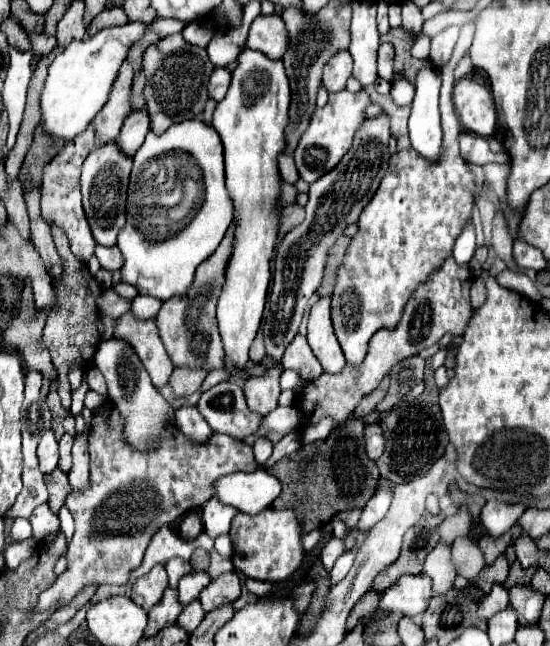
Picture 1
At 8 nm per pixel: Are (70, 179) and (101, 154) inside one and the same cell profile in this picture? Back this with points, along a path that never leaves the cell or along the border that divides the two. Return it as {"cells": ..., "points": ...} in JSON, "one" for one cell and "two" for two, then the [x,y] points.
{"cells":"two","points":[[82,172],[83,164],[86,160],[86,157],[92,152],[92,149],[97,144]]}

